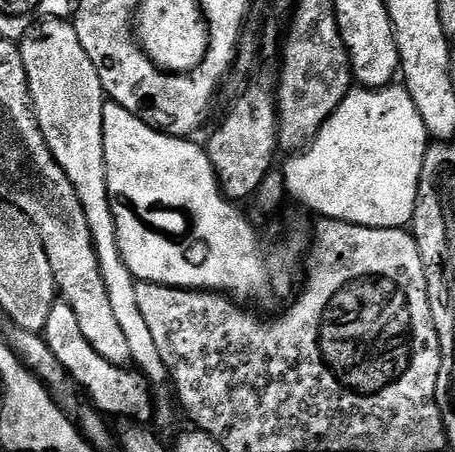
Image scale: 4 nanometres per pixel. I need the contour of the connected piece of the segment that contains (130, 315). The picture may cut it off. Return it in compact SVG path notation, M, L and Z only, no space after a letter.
M45 18L36 21L23 41L18 43L18 48L25 64L25 76L29 80L31 107L35 109L35 119L45 136L45 144L49 144L49 152L53 152L57 164L61 164L61 172L69 176L69 184L77 188L77 198L81 200L81 208L85 208L85 220L89 220L89 232L93 236L97 264L105 279L105 289L109 292L109 304L123 329L125 340L129 343L131 362L134 369L154 387L153 394L158 401L153 406L153 422L159 426L167 426L174 420L177 406L172 401L172 391L167 387L169 375L165 360L161 360L161 351L153 340L149 323L141 316L137 301L137 279L133 272L129 272L129 264L125 264L121 256L117 240L117 220L113 220L113 208L109 200L103 143L105 95L101 76L97 76L97 68L93 68L89 52L81 48L81 40L68 19Z

